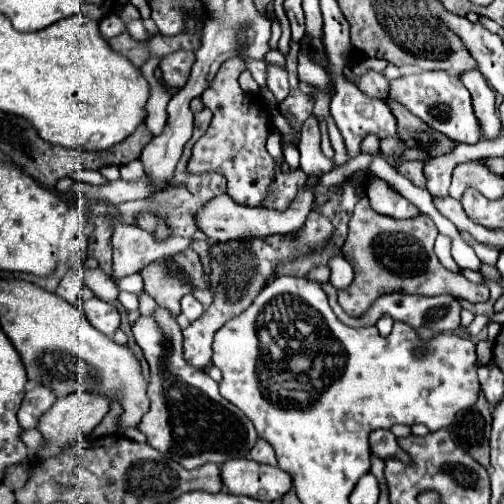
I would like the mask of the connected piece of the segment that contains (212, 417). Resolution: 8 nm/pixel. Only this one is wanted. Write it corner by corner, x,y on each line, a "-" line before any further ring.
156,306
150,318
140,316
134,322
132,332
150,364
150,412
144,414
138,424
146,442
188,470
208,462
224,464
230,458
244,458
258,440
254,424
244,412
220,396
218,384
204,370
186,362
182,348
184,336
176,316
170,310

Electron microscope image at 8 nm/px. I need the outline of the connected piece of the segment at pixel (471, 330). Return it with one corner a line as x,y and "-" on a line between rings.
476,316
476,318
470,322
470,326
462,326
462,332
466,332
468,336
478,336
478,334
484,330
486,324
488,324
488,318
486,318
486,316

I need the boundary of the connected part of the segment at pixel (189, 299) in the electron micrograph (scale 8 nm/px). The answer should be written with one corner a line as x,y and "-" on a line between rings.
186,294
186,296
182,298
182,314
184,314
190,322
194,322
196,318
200,318
200,316
204,314
204,306
202,306
192,294

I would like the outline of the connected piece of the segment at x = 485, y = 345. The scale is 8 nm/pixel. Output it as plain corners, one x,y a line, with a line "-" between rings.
483,341
477,344
477,364
486,365
490,358
492,358
492,349
494,344
490,341

